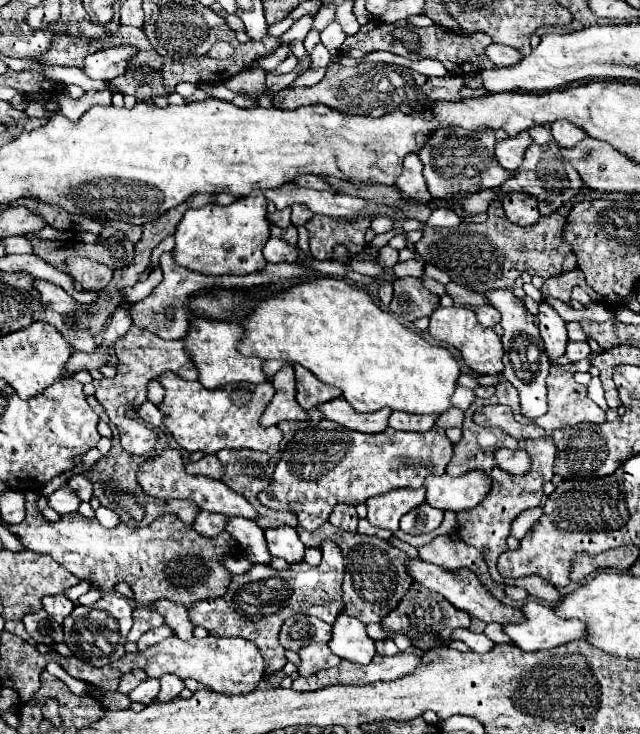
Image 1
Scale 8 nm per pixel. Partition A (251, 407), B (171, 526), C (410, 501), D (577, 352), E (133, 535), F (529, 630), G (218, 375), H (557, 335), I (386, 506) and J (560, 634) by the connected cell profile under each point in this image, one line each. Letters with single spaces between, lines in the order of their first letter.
A
B E
C I
D
F J
G
H

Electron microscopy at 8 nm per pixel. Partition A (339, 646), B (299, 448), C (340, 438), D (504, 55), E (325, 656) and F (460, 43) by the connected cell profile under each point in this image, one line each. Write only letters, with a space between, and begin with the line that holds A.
A
B C
D
E
F

